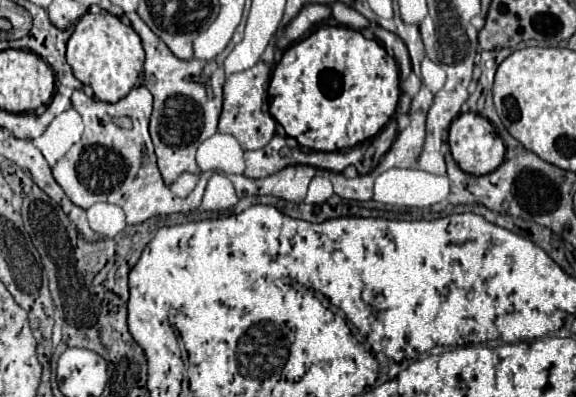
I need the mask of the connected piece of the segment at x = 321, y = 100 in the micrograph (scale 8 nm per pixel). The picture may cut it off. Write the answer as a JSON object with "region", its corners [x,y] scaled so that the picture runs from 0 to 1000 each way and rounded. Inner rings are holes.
{"region":[[[561,63],[491,134],[467,209],[467,280],[519,365],[547,380],[592,380],[651,345],[682,295],[693,239],[689,159],[655,103],[634,98],[623,78],[606,68]]]}

